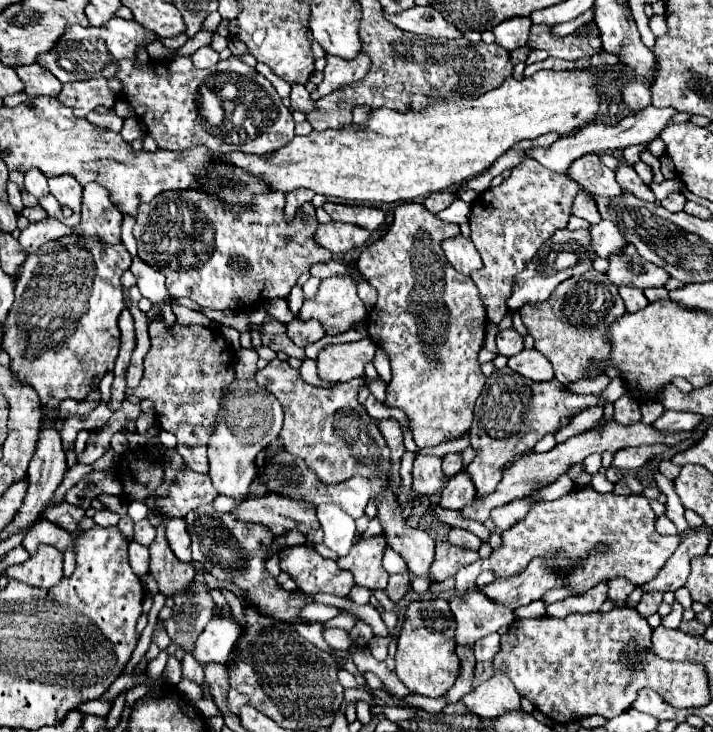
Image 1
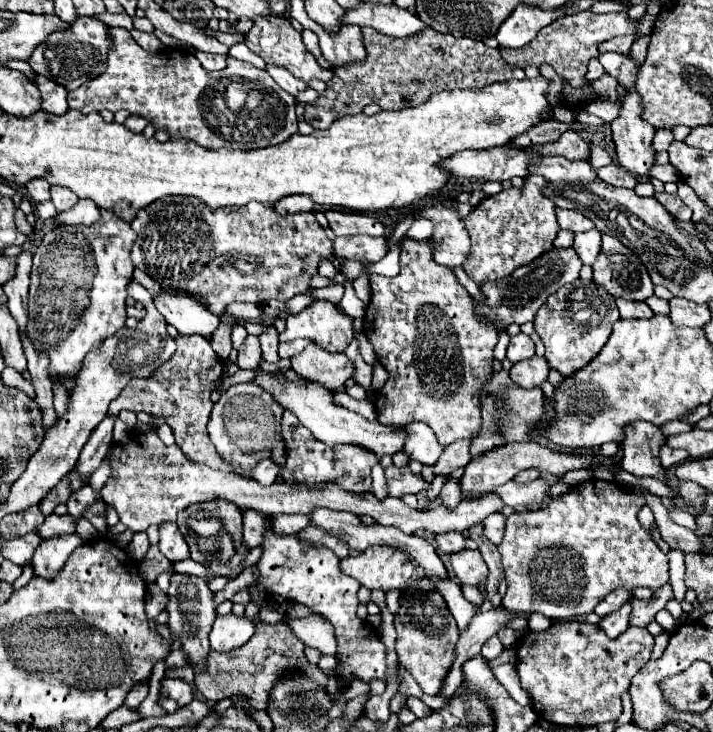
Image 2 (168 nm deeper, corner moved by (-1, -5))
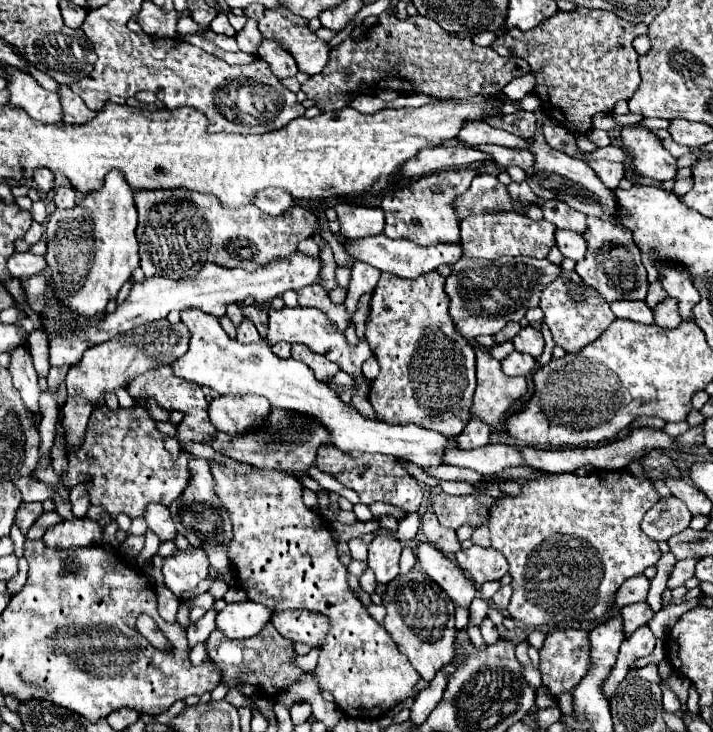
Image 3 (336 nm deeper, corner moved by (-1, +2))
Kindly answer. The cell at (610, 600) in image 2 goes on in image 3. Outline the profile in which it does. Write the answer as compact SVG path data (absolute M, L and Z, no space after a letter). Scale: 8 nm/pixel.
M645 574L633 576L629 580L625 580L617 592L617 606L623 608L627 604L635 604L635 602L645 602L649 592L649 580Z

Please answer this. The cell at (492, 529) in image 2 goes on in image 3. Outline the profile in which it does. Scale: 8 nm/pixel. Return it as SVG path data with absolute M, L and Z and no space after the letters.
M485 524L483 528L477 528L477 530L473 530L471 542L473 542L473 544L477 544L477 546L483 546L483 548L489 548L489 546L491 546L491 540L489 540L489 530L487 530L487 524Z

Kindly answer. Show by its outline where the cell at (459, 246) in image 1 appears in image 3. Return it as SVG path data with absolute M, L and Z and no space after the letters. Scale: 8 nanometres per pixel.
M459 168L459 170L439 170L429 176L421 176L415 182L409 182L403 188L387 192L381 200L381 208L385 212L385 236L389 238L407 238L417 244L437 244L437 242L457 242L459 240L459 224L457 216L453 216L453 200L461 196L471 180L479 176L475 168Z

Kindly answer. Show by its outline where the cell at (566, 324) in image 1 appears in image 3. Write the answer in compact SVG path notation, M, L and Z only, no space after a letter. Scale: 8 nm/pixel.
M561 270L561 274L549 284L549 288L545 288L545 292L541 294L539 308L545 314L545 322L553 334L555 344L561 346L565 352L581 350L585 344L599 338L605 328L615 320L609 304L605 304L601 296L593 292L593 288L581 284L581 278L575 272L565 270Z

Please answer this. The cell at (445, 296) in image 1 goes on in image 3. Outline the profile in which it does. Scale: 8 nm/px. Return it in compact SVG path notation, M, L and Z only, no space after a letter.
M429 272L429 274L413 278L413 280L403 280L403 278L393 276L393 274L381 274L381 280L373 292L373 298L371 298L371 312L369 312L367 328L365 328L365 338L373 350L373 356L377 358L377 362L381 366L379 376L371 382L369 400L375 408L375 412L379 414L379 418L389 420L389 424L417 424L417 426L427 428L427 430L437 430L445 436L457 436L457 434L461 434L461 430L465 428L465 424L471 418L469 408L473 404L473 392L475 392L475 352L467 340L461 340L461 336L457 336L457 330L453 328L453 322L449 320L449 314L447 314L449 298L445 296L443 286L445 286L445 280L443 280L443 276L439 276L439 272Z

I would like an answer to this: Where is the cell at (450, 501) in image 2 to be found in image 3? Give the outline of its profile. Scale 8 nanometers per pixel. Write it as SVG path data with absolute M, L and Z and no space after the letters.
M489 484L485 496L471 496L471 494L469 496L451 496L451 494L439 492L433 498L431 508L445 528L457 530L463 524L471 528L479 528L481 524L485 524L489 508L495 504L499 496L501 492L497 484Z

